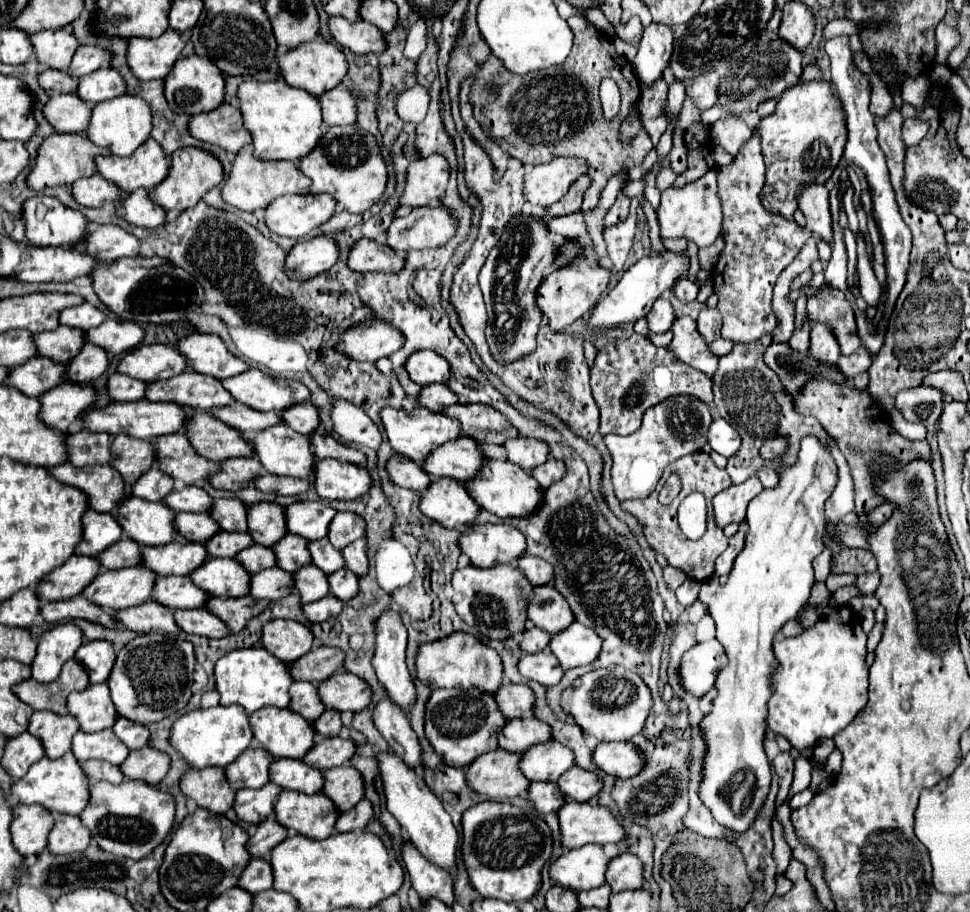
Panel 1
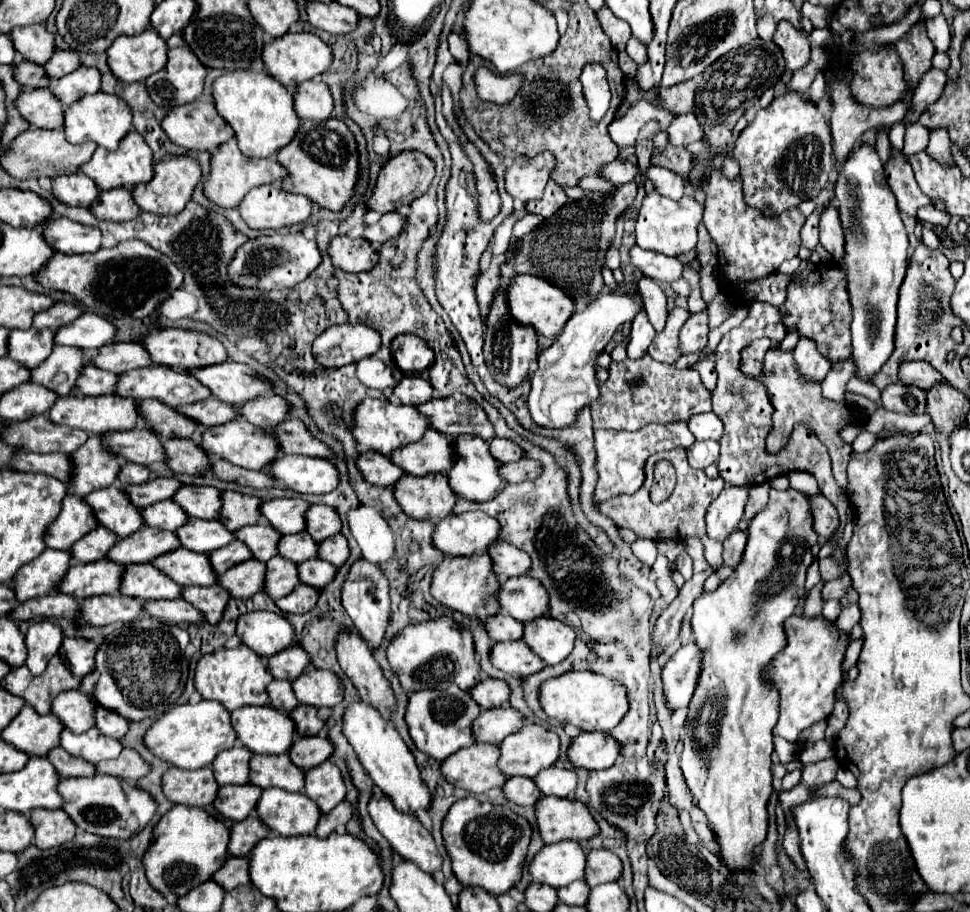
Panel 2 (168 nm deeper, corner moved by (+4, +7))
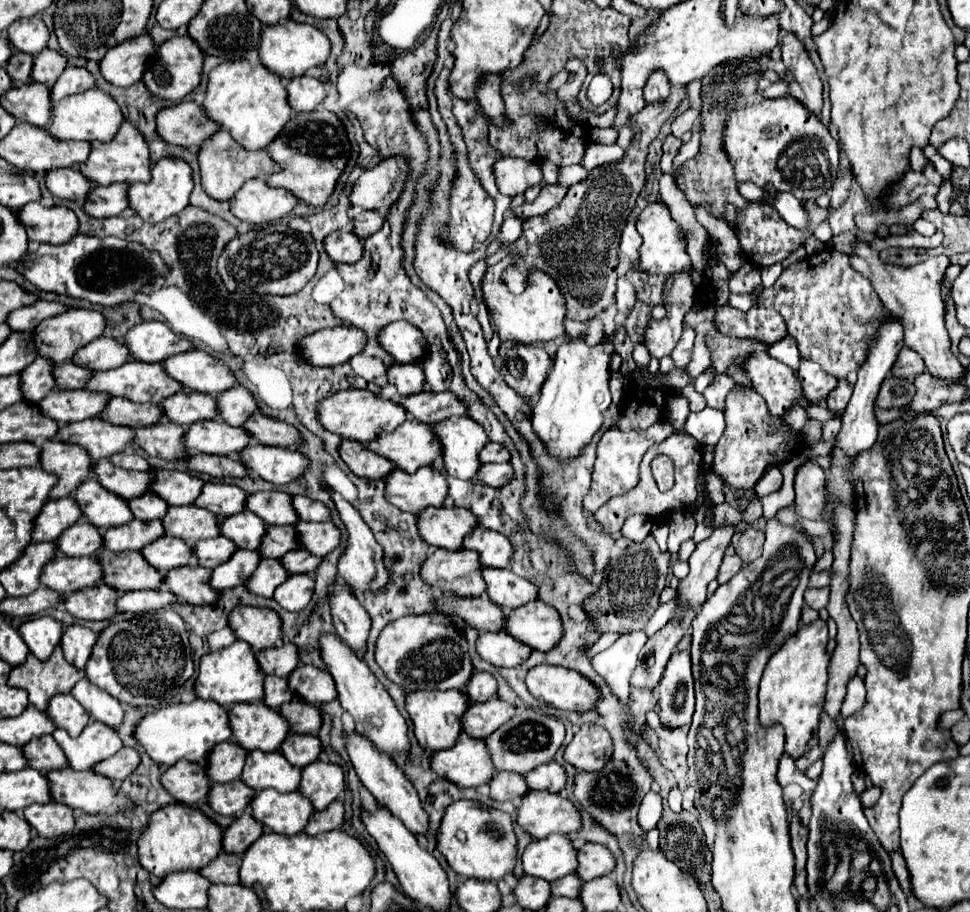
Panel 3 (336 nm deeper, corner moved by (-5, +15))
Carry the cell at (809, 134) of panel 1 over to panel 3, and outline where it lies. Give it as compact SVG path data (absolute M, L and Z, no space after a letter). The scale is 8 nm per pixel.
M791 96L761 100L757 104L731 112L723 128L723 150L735 168L737 182L753 182L757 186L765 186L771 182L779 192L791 192L799 200L815 200L821 194L827 194L837 178L837 162L839 162L837 140L821 124L817 116L811 116L807 108L795 104Z

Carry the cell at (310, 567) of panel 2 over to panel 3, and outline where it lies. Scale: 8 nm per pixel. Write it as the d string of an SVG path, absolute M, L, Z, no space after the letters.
M297 548L297 550L287 552L279 560L281 560L283 568L287 570L287 574L313 574L315 568L319 566L321 558L311 556L309 552L303 552L303 548Z

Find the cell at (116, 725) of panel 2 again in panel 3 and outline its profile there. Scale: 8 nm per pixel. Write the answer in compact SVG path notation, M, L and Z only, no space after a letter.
M87 678L79 680L73 690L71 696L75 696L75 700L87 710L87 714L103 724L109 724L111 728L119 726L123 720L123 706L119 704L119 700L115 700L111 694L103 692L103 688L91 684Z

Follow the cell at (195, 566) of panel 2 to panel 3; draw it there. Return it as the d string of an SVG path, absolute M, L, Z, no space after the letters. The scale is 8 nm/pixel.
M161 536L159 540L143 546L141 552L143 558L159 572L169 572L171 568L189 564L191 558L191 546L173 536Z

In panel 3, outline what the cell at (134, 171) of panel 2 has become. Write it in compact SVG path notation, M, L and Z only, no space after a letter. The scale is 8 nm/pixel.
M123 122L111 142L91 142L91 154L87 162L79 164L79 172L97 186L109 186L113 182L147 182L151 180L151 160L147 142L133 124Z

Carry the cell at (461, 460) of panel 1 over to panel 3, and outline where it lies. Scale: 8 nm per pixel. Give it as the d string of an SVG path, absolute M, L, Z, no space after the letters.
M407 420L395 432L381 432L375 440L367 442L367 448L409 474L441 458L439 440L435 440L431 426L417 420Z

